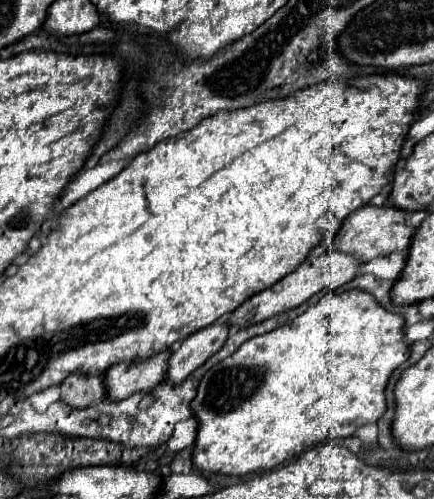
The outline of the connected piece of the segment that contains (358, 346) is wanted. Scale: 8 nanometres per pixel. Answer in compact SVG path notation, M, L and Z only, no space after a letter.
M344 291L340 293L332 293L332 295L324 295L316 305L308 307L300 317L296 317L294 321L286 323L280 329L274 329L266 335L260 337L252 337L250 341L242 343L242 347L232 353L230 357L226 357L224 361L220 361L218 365L214 365L200 381L196 397L192 401L192 413L198 419L198 433L196 433L196 443L194 443L194 451L192 451L192 465L196 469L200 469L202 473L218 473L218 475L230 475L230 477L242 477L254 471L268 471L274 469L282 463L286 463L290 457L310 449L312 445L318 445L320 441L328 441L328 439L342 439L342 437L350 437L356 433L358 427L366 425L366 423L376 423L380 419L380 415L386 409L386 397L384 397L384 387L392 375L392 371L402 365L408 359L408 345L404 345L404 319L396 313L386 311L370 293L366 291Z

